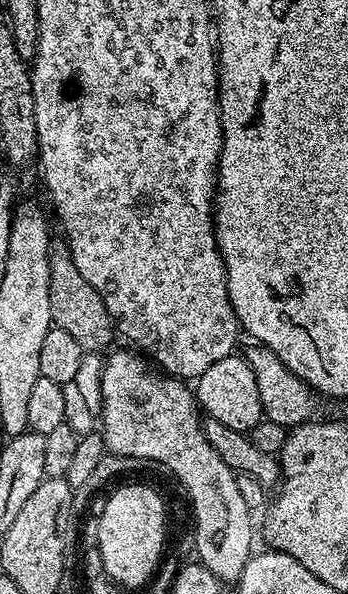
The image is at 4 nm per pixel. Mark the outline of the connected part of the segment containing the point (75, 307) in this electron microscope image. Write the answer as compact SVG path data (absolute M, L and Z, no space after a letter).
M59 241L52 246L49 261L49 313L52 324L65 333L70 333L81 345L84 353L99 353L102 347L111 343L111 331L113 335L113 324L110 313L105 309L105 301L101 301L101 293L81 277L77 265L71 260L71 250L67 248L66 242Z

